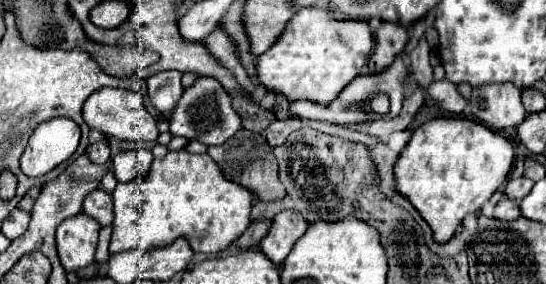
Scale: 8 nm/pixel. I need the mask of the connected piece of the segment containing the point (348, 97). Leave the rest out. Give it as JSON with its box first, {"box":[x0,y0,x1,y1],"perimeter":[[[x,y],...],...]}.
{"box":[290,55,410,125],"perimeter":[[[396,55],[392,65],[386,67],[384,71],[380,73],[366,73],[366,75],[358,75],[350,85],[346,85],[340,95],[330,103],[330,105],[320,105],[320,103],[312,103],[312,101],[294,101],[290,103],[290,111],[300,117],[300,119],[316,119],[316,121],[326,121],[326,123],[338,123],[338,125],[358,125],[358,123],[366,123],[370,121],[374,115],[372,113],[364,113],[360,109],[362,101],[374,97],[376,93],[386,93],[390,97],[390,103],[392,103],[392,111],[394,111],[394,117],[400,113],[402,109],[402,101],[404,101],[404,95],[406,95],[406,83],[410,79],[410,71],[402,59],[402,55]]]}

